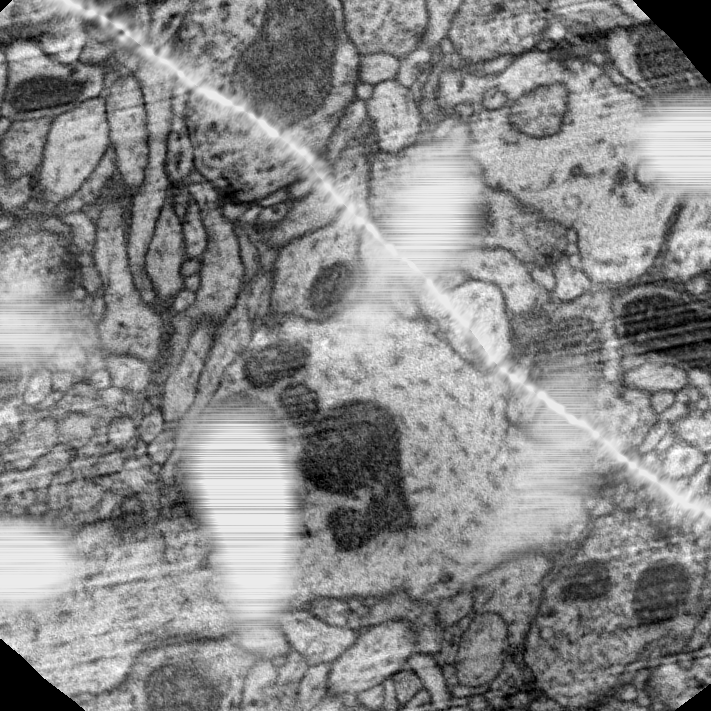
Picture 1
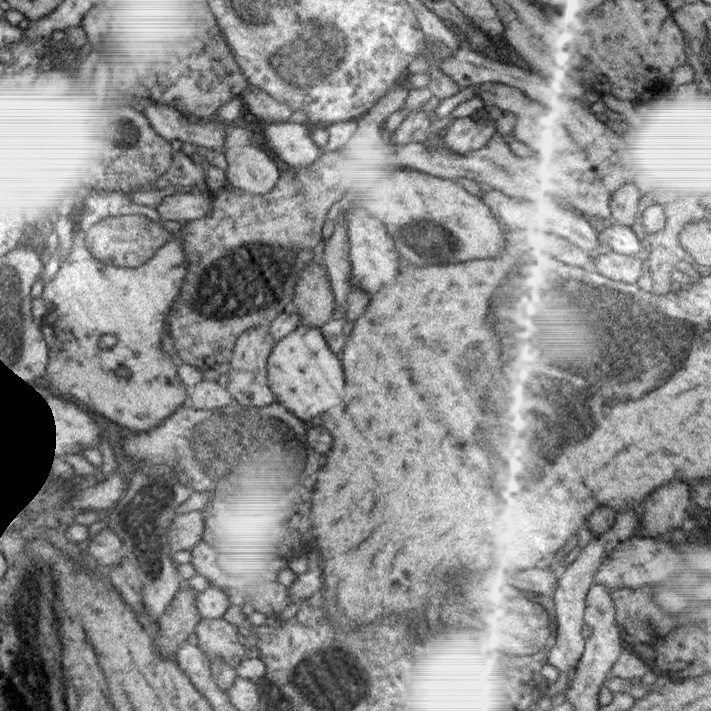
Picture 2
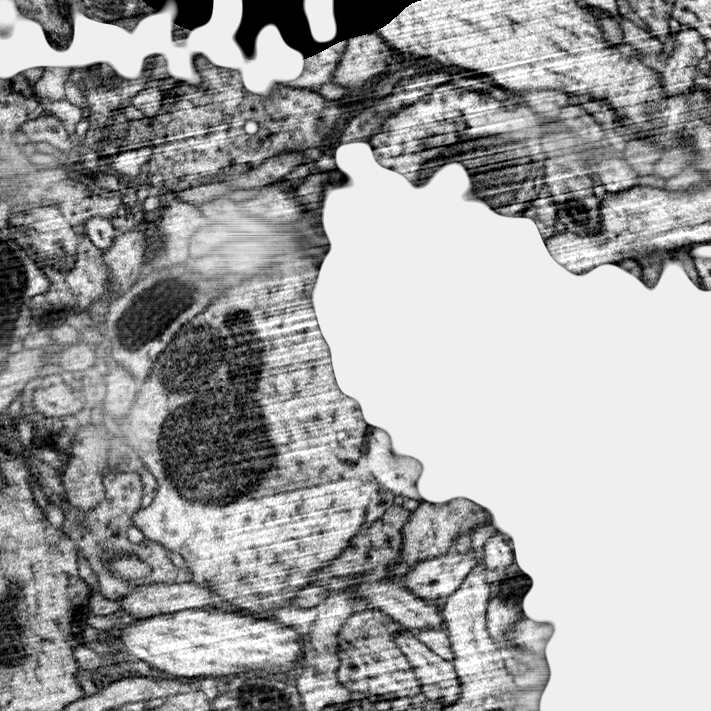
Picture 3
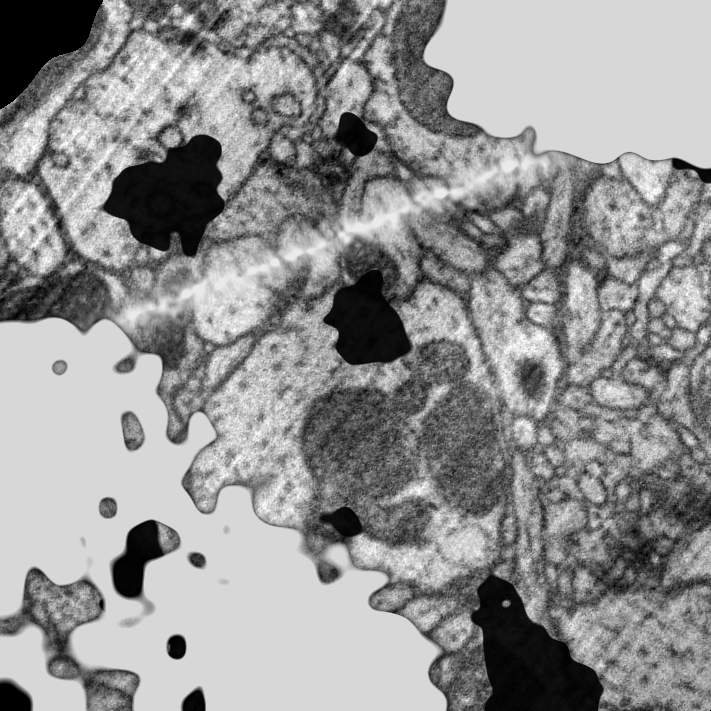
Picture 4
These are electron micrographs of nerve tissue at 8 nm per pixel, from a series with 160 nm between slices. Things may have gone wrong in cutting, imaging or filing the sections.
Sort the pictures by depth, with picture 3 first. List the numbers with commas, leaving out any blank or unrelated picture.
3, 4, 1, 2

